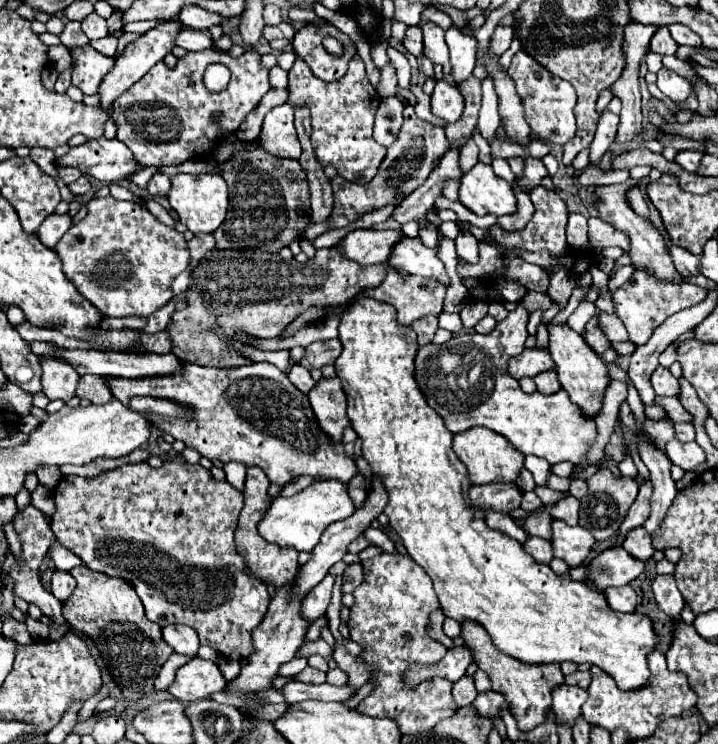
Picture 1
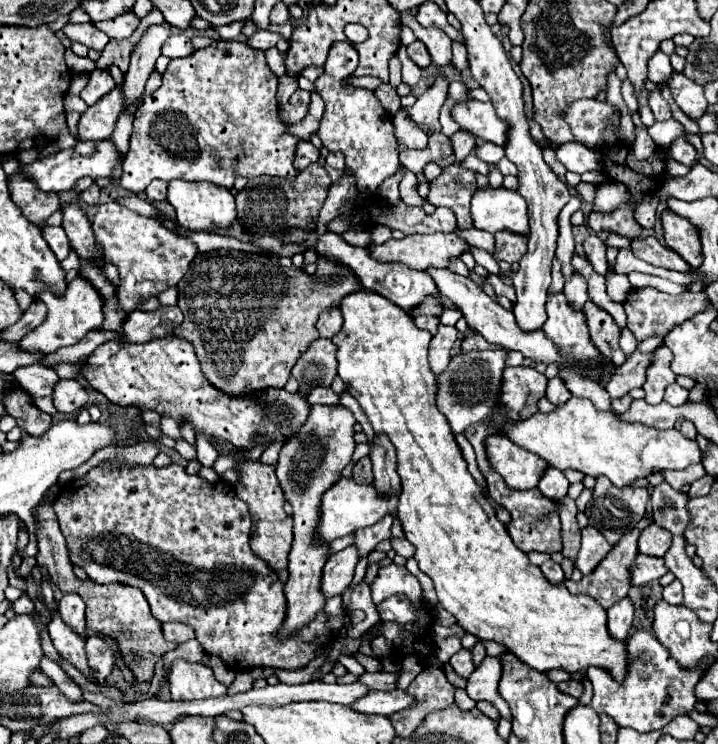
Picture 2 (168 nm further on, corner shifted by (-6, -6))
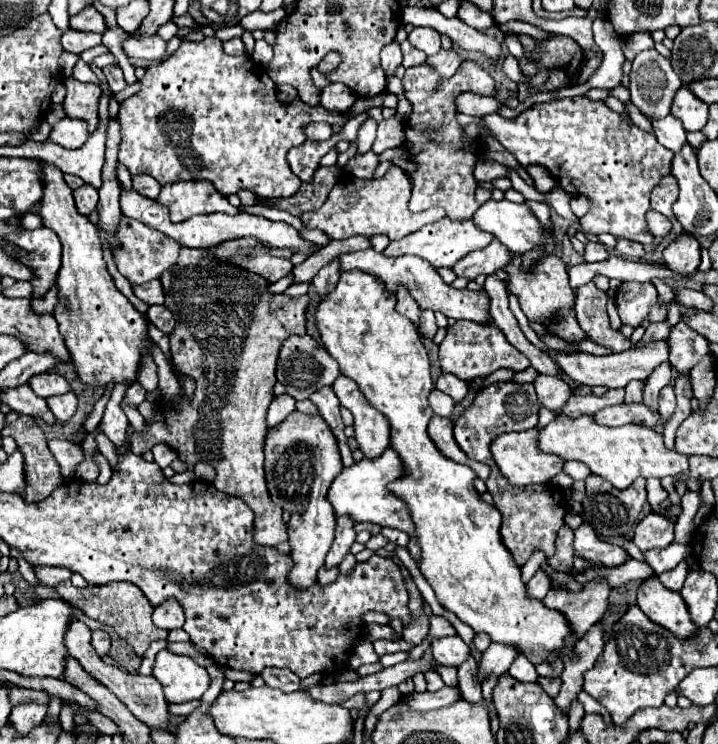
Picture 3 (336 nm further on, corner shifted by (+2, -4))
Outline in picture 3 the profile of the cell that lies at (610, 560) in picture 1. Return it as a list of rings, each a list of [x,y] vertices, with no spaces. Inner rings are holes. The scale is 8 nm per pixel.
[[[671,544],[663,550],[653,548],[653,550],[643,552],[645,562],[653,568],[655,574],[663,574],[667,570],[673,570],[687,554],[689,554],[689,546],[683,546],[683,544]]]

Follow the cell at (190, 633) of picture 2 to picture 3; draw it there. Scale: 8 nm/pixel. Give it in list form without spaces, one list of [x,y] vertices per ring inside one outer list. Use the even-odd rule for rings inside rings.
[[[167,600],[163,602],[161,606],[155,608],[153,612],[153,624],[157,628],[163,628],[163,630],[179,630],[183,628],[183,622],[185,622],[185,616],[183,616],[183,610],[179,606],[179,602],[175,600]]]

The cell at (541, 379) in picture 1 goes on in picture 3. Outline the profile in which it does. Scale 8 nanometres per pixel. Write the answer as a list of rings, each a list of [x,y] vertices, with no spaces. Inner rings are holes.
[[[539,374],[535,378],[533,386],[535,386],[539,402],[543,406],[547,406],[549,410],[553,410],[553,412],[557,408],[561,408],[569,400],[569,396],[571,396],[571,388],[563,380],[559,380],[555,376],[543,376],[543,374]]]

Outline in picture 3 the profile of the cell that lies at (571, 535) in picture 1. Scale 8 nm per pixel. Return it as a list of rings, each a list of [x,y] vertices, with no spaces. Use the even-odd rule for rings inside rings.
[[[581,524],[575,530],[575,558],[583,558],[591,564],[597,566],[621,566],[627,558],[625,558],[625,550],[617,544],[605,542],[601,540],[595,530],[591,530],[591,526]]]

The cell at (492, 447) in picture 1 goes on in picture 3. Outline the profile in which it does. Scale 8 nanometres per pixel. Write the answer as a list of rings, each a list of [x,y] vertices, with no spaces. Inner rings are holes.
[[[525,430],[525,432],[509,432],[509,434],[499,434],[491,442],[491,454],[501,470],[501,474],[509,480],[511,486],[527,486],[527,484],[545,484],[553,476],[557,476],[563,468],[563,460],[555,458],[553,454],[543,454],[535,446],[537,430]]]

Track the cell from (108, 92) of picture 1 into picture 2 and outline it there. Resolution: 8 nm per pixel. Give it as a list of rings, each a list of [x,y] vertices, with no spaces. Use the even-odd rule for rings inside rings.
[[[115,88],[107,96],[87,108],[77,122],[79,140],[107,140],[115,128],[115,122],[123,110],[123,92]]]

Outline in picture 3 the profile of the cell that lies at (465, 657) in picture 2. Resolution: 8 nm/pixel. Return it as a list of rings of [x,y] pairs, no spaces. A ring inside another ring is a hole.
[[[455,634],[433,640],[433,658],[443,666],[461,666],[471,656],[469,646]]]

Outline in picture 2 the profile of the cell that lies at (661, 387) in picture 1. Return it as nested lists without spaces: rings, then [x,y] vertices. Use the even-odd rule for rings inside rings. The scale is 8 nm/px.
[[[671,384],[671,386],[665,390],[665,402],[669,402],[671,406],[685,404],[685,402],[687,402],[687,396],[689,396],[689,392],[687,392],[685,388],[681,388],[679,384]]]

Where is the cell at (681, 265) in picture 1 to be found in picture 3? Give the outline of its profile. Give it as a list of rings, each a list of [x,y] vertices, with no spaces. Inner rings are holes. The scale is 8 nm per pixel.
[[[625,238],[617,240],[615,252],[621,254],[621,256],[625,256],[625,258],[633,258],[633,260],[641,260],[641,258],[645,258],[645,250],[643,250],[643,246],[641,246],[639,242],[631,242],[631,240],[625,240]]]

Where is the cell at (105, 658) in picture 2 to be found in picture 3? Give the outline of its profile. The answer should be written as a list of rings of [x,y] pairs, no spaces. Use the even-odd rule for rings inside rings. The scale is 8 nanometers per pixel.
[[[95,630],[93,634],[91,634],[91,646],[95,648],[95,652],[103,658],[107,652],[109,652],[109,634],[107,632],[103,632],[103,630]]]

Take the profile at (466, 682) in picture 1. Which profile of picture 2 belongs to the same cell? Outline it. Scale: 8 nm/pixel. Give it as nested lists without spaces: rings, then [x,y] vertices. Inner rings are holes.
[[[485,656],[485,660],[469,676],[465,690],[475,702],[487,700],[499,710],[499,714],[503,718],[511,720],[511,712],[507,708],[507,702],[497,692],[499,680],[501,680],[501,660],[493,658],[493,656]]]

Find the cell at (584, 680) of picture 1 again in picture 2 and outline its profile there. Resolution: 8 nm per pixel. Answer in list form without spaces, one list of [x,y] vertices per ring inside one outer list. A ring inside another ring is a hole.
[[[575,680],[561,682],[561,684],[557,684],[557,688],[563,690],[565,694],[569,694],[569,696],[575,696],[575,698],[579,698],[583,694],[583,684],[581,682],[575,682]]]

